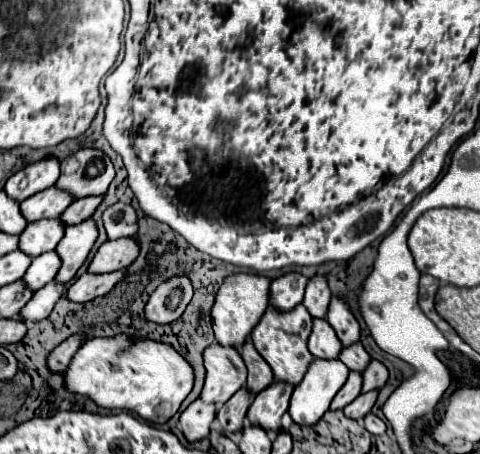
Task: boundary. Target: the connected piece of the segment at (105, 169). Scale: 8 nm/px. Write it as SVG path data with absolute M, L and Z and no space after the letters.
M80 149L60 163L60 177L54 183L54 187L68 191L72 199L82 199L90 195L104 195L112 179L114 179L112 161L100 149Z

